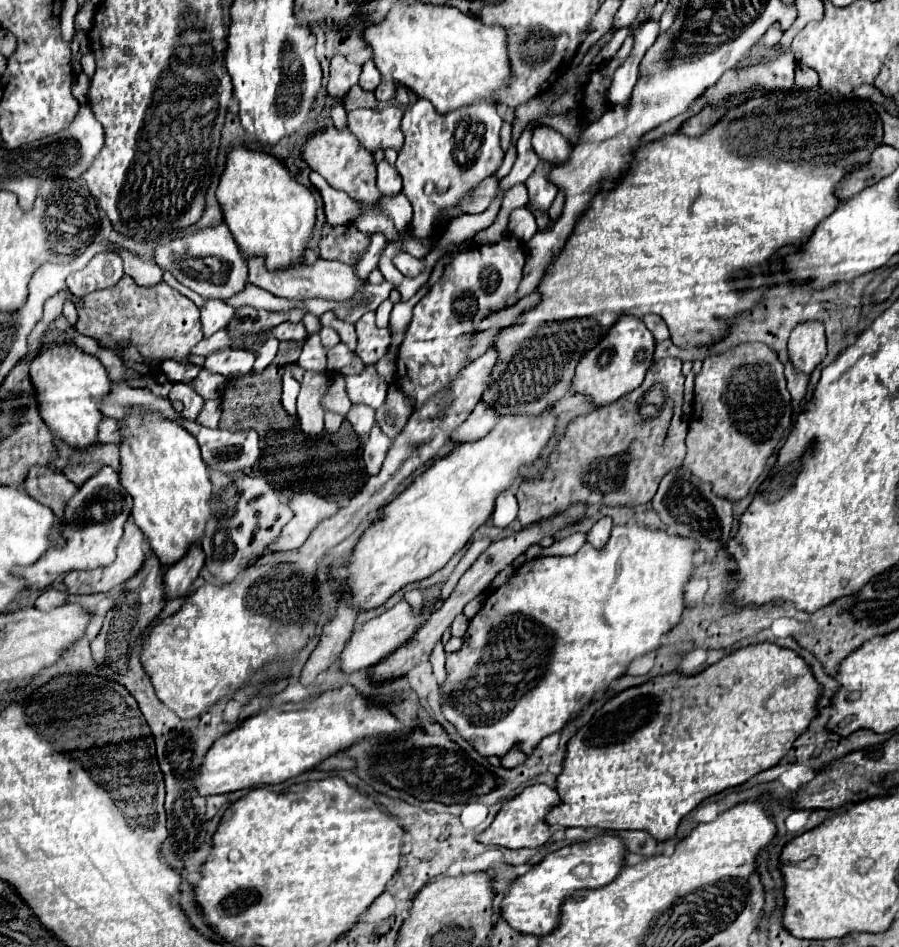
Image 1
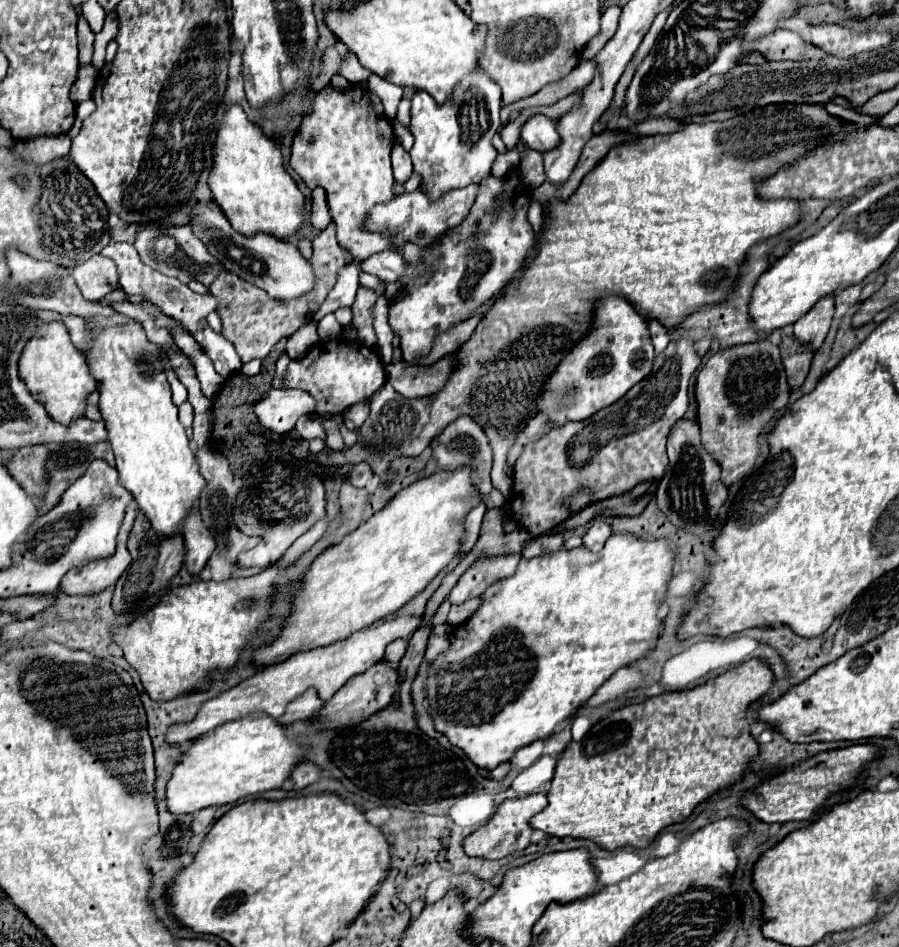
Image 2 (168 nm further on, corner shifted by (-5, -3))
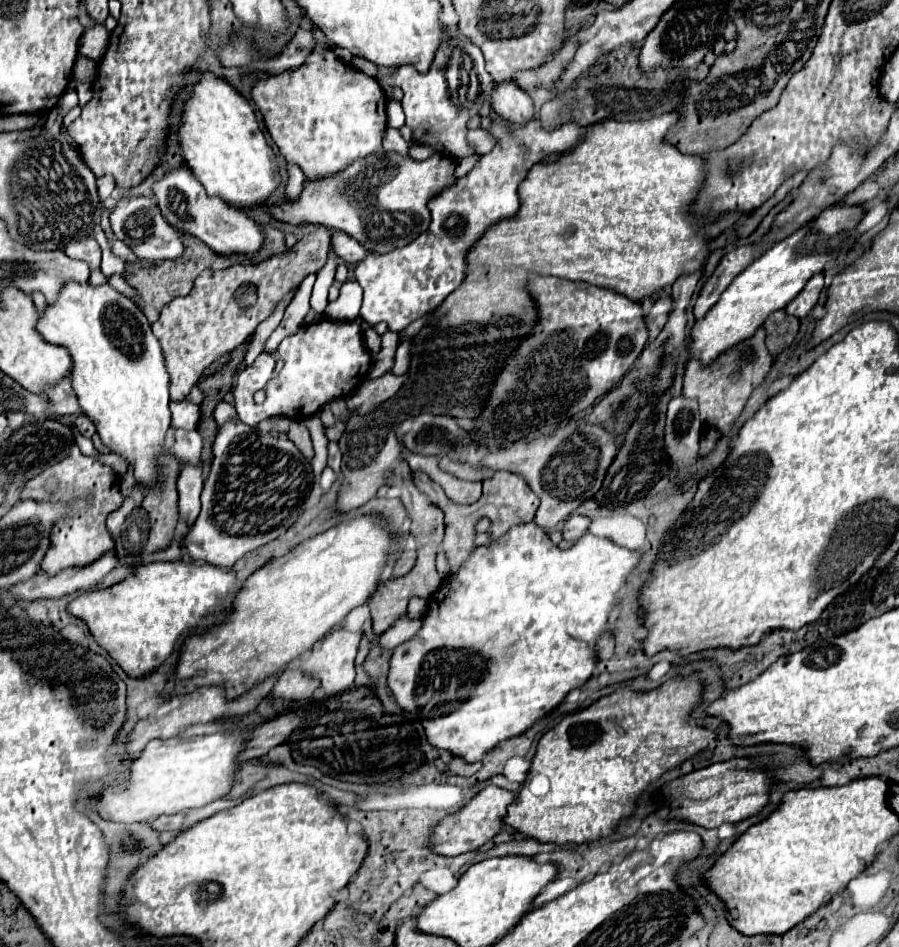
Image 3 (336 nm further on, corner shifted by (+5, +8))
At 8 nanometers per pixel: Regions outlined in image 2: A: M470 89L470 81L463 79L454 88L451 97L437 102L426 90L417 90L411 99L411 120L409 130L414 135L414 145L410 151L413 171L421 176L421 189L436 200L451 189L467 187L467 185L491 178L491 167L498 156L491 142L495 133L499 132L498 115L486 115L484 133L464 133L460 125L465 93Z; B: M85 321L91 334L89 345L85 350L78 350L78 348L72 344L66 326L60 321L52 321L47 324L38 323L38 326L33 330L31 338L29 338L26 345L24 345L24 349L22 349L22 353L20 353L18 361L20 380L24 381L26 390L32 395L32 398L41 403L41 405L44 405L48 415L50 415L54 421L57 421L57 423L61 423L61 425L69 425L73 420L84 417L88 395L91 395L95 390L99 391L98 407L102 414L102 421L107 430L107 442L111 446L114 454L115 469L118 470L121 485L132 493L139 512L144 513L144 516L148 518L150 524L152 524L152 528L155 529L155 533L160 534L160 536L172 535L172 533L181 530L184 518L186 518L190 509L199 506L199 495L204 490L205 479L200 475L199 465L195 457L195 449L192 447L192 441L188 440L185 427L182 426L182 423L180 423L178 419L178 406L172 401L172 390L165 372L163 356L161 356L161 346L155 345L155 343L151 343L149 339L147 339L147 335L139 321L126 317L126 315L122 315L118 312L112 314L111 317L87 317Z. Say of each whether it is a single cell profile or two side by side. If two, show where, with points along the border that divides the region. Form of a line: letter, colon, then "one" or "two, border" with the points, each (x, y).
A: one
B: two, border (81, 350), (80, 352), (88, 365), (89, 373), (97, 383), (97, 389)

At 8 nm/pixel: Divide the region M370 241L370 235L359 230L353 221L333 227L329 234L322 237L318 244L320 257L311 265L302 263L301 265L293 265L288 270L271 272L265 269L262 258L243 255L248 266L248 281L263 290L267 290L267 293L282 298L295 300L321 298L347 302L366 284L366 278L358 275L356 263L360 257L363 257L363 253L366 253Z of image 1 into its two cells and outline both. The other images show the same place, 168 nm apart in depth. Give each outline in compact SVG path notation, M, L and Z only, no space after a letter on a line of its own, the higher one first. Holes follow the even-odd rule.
M354 221L335 226L319 241L320 258L356 265L358 259L366 253L370 241L370 235L359 230Z
M243 255L248 266L248 281L259 286L267 293L274 296L295 299L310 300L310 298L321 298L323 300L334 300L336 302L347 302L351 300L358 290L366 284L366 278L358 275L356 265L347 264L339 261L329 261L319 259L314 264L293 265L288 270L269 271L265 269L262 258Z

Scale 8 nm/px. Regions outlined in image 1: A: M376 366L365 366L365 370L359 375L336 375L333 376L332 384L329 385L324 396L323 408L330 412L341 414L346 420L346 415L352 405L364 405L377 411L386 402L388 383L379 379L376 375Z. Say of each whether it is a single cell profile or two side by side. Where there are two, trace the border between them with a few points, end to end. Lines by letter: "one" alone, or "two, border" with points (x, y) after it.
A: two, border (344, 376), (346, 393), (353, 404)

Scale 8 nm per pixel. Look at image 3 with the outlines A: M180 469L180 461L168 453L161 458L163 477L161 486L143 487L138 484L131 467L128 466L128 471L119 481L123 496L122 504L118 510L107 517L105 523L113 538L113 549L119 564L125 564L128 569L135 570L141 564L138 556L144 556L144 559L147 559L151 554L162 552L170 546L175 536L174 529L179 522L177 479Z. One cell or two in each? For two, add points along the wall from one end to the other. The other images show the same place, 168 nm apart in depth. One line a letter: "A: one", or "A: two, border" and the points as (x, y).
A: one

